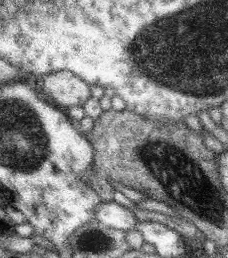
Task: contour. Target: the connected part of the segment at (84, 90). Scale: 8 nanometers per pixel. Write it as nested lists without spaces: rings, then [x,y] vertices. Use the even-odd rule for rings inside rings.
[[[57,70],[36,79],[36,84],[50,98],[51,103],[65,108],[82,106],[87,101],[89,84],[67,70]]]

